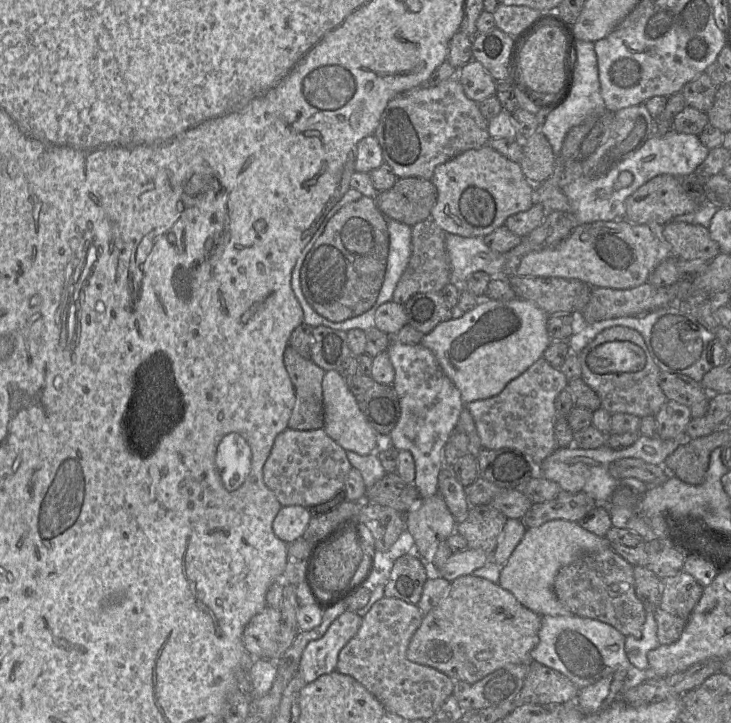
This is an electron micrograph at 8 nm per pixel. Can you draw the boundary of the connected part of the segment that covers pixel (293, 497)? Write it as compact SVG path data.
M287 428L280 433L263 466L263 480L282 507L312 509L338 495L352 469L346 451L324 429L301 431Z

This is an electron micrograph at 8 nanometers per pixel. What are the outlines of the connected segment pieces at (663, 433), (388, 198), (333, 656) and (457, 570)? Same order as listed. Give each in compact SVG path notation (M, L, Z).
M673 400L663 404L654 416L660 438L674 439L683 434L690 422L690 407Z
M398 178L387 191L379 192L375 202L387 219L410 227L429 219L437 201L437 188L431 180Z
M345 611L331 623L323 637L307 644L298 668L306 684L336 671L340 651L356 635L361 621L362 617L356 613Z
M467 549L461 553L453 553L441 568L435 568L432 573L452 582L464 575L471 575L474 570L483 567L491 561L491 555L479 549Z

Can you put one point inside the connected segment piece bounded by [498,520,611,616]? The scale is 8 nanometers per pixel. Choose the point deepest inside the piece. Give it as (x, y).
(529, 574)

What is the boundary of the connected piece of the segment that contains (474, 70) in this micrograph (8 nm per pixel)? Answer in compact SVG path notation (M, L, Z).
M474 59L458 69L457 79L466 96L475 102L481 102L496 94L496 81L484 66Z

